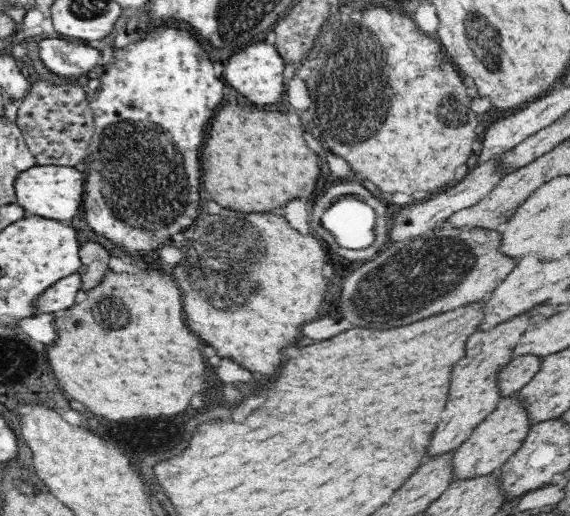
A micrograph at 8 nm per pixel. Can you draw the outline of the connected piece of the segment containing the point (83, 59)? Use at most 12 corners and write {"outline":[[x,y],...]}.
{"outline":[[64,38],[39,41],[40,60],[68,79],[102,65],[100,51]]}

